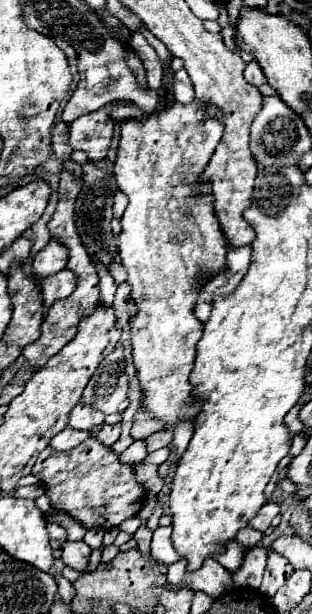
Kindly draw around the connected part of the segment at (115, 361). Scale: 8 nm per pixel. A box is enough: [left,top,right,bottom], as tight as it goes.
[82,344,130,414]

